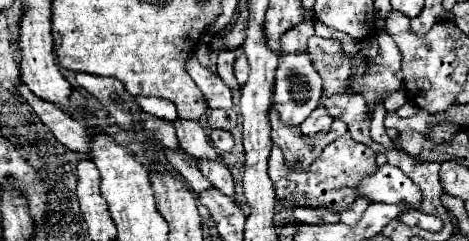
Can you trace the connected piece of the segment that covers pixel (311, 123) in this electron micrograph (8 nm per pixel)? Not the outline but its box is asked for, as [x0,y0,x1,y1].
[299,106,333,138]

